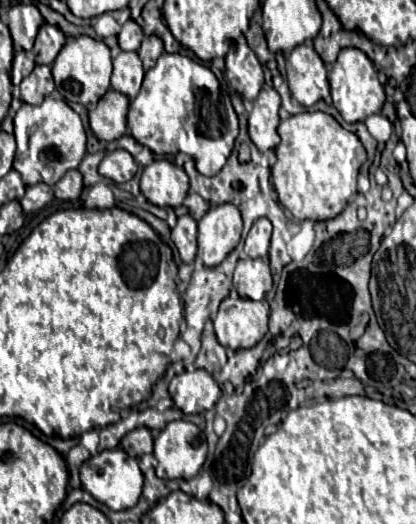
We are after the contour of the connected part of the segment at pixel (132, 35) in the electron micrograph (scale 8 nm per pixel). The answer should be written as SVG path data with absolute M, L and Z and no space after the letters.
M127 20L119 32L119 46L121 50L137 50L143 38L143 30L135 20Z

